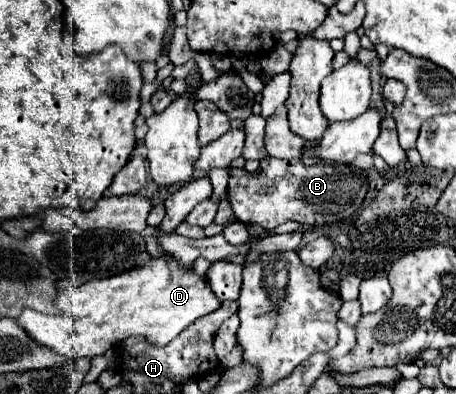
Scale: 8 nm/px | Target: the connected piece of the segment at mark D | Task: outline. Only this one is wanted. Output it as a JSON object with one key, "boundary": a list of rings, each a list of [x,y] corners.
{"boundary":[[[163,254],[151,256],[145,264],[137,264],[127,272],[61,290],[57,296],[59,316],[25,308],[17,322],[39,344],[71,360],[79,360],[83,356],[101,356],[129,336],[145,336],[149,344],[165,346],[185,326],[219,306],[221,300],[217,300],[205,274],[195,274],[193,264],[181,266],[175,258]]]}

